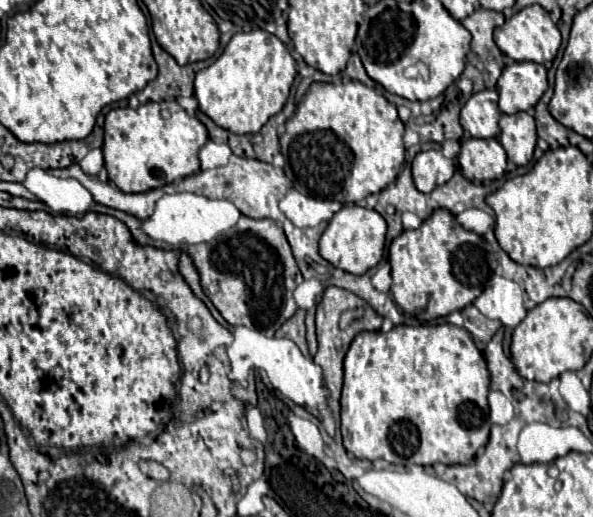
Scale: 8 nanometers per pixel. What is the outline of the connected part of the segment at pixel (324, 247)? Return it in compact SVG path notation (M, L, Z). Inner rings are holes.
M343 206L329 220L329 226L325 228L319 240L319 254L335 268L341 268L351 274L365 274L369 268L377 266L383 256L385 232L387 232L387 222L375 210L361 206Z

